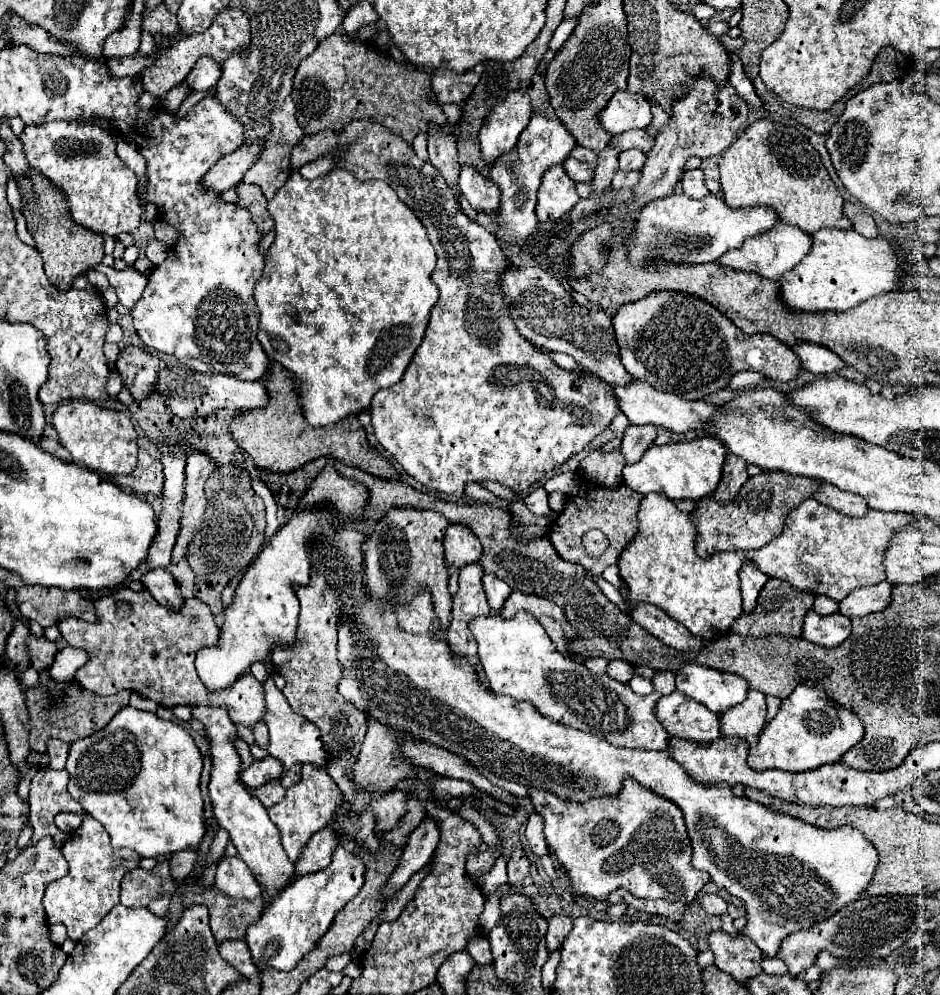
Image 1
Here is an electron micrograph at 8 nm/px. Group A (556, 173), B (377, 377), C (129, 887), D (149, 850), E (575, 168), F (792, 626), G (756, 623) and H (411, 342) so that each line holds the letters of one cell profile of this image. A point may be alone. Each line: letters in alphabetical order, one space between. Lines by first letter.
A
B H
C
D
E
F G

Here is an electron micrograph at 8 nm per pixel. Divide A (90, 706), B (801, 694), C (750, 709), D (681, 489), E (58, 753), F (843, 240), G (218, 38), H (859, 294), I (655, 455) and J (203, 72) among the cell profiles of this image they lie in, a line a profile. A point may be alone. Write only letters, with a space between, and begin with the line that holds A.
A
B
C
D I
E
F H
G
J

